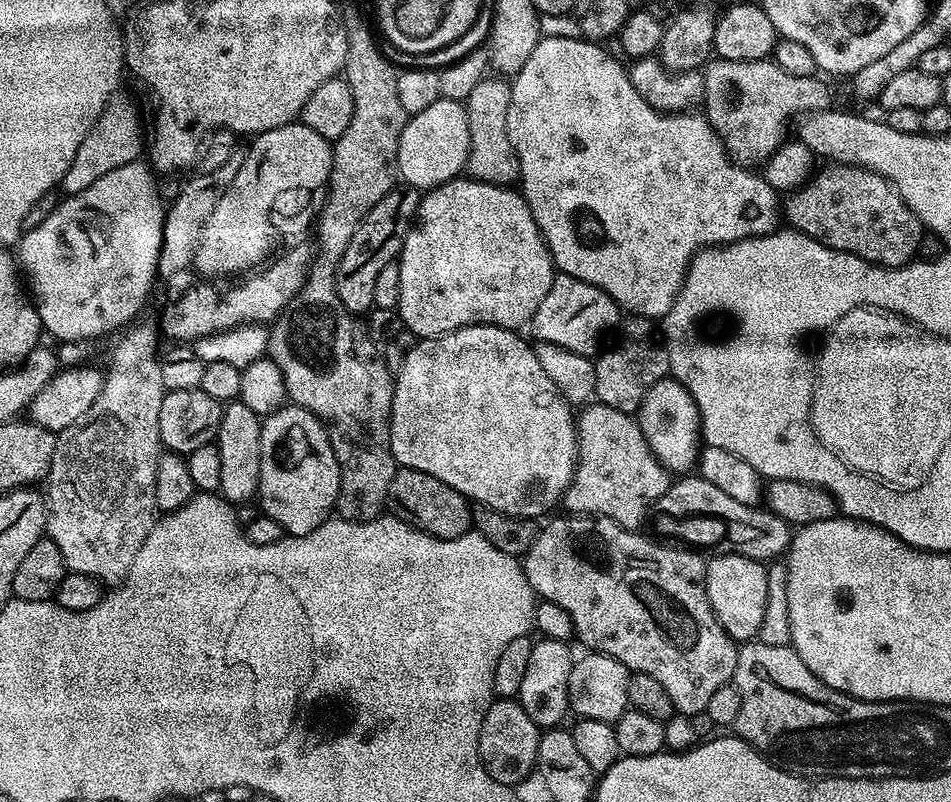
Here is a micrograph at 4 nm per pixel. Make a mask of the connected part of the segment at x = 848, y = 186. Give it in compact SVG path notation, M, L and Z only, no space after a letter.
M828 166L825 172L817 171L803 188L796 189L787 197L788 205L782 212L793 229L803 236L814 238L818 243L839 252L849 252L882 268L902 268L920 251L922 225L904 204L896 189L883 180L877 172L855 166Z

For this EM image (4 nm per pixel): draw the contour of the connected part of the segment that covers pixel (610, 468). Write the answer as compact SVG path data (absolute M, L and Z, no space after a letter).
M592 402L579 409L574 420L574 433L576 457L572 478L562 497L563 507L568 507L572 512L592 512L591 514L596 516L604 516L629 530L639 529L640 519L647 514L648 508L650 512L650 506L655 505L656 500L662 498L662 494L666 494L666 490L670 487L669 473L649 451L639 423L627 412Z

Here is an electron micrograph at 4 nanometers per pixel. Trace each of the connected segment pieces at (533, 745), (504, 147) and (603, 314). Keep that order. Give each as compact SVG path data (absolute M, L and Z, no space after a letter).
M496 698L493 699L492 704L486 710L486 718L482 718L482 730L480 731L480 737L478 738L478 750L480 751L480 761L484 764L486 774L490 774L490 778L494 778L494 782L499 784L511 784L513 786L520 786L520 783L527 778L528 775L533 775L536 768L536 755L538 754L538 742L542 735L541 729L536 727L536 723L530 718L530 714L526 714L526 710L522 710L522 706L515 699L512 698Z
M496 79L500 80L480 80L478 86L470 90L468 99L463 101L470 126L470 150L466 172L471 179L480 180L483 184L512 186L517 183L520 174L520 164L516 161L516 152L508 137L508 107L512 90L507 79Z
M556 274L553 275L550 290L546 290L546 298L542 298L538 310L532 316L530 328L536 331L537 341L562 346L574 354L592 358L601 347L600 335L607 328L614 327L619 316L622 316L621 309L598 286L573 276Z

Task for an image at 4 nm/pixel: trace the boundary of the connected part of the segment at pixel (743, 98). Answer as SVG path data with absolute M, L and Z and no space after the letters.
M713 59L703 69L704 99L702 112L709 124L720 136L724 149L735 163L741 166L763 165L785 143L788 123L799 112L811 114L829 107L828 88L816 76L798 78L798 74L786 74L771 59L754 62L734 62L733 60Z

